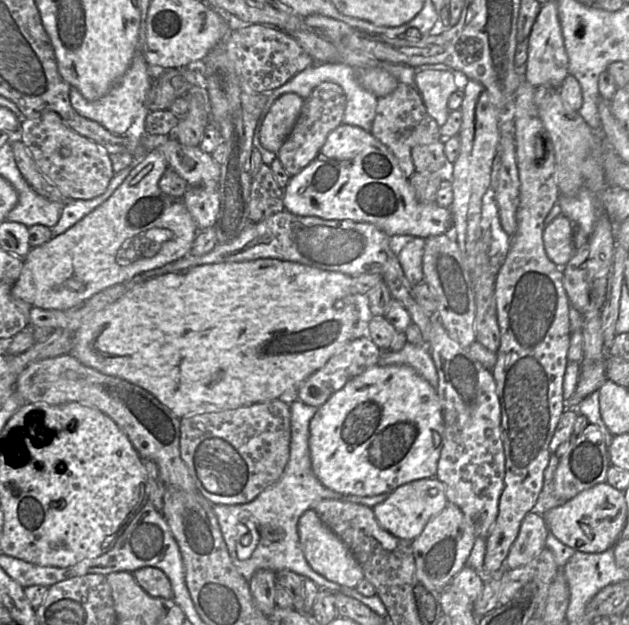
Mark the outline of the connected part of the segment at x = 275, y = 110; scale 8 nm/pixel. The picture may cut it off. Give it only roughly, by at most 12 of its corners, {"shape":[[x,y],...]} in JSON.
{"shape":[[286,93],[275,101],[260,131],[264,148],[278,153],[304,99]]}

